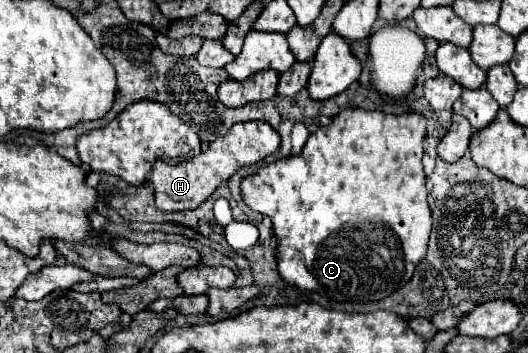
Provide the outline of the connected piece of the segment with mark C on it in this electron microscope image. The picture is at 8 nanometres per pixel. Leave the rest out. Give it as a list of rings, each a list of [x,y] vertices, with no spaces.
[[[346,108],[342,110],[332,124],[318,128],[314,134],[310,134],[304,150],[298,156],[290,156],[284,160],[276,160],[274,164],[262,166],[254,176],[248,176],[242,180],[242,198],[244,202],[268,216],[272,220],[274,228],[274,238],[278,242],[278,272],[284,282],[300,288],[300,290],[312,290],[318,294],[324,294],[336,302],[356,302],[356,304],[366,304],[366,302],[378,302],[388,298],[392,292],[402,288],[410,278],[416,268],[416,264],[426,256],[426,246],[430,238],[430,228],[432,228],[432,212],[426,202],[426,186],[424,186],[424,170],[422,170],[422,142],[426,136],[426,118],[422,114],[384,114],[380,110],[360,110],[360,108]]]

